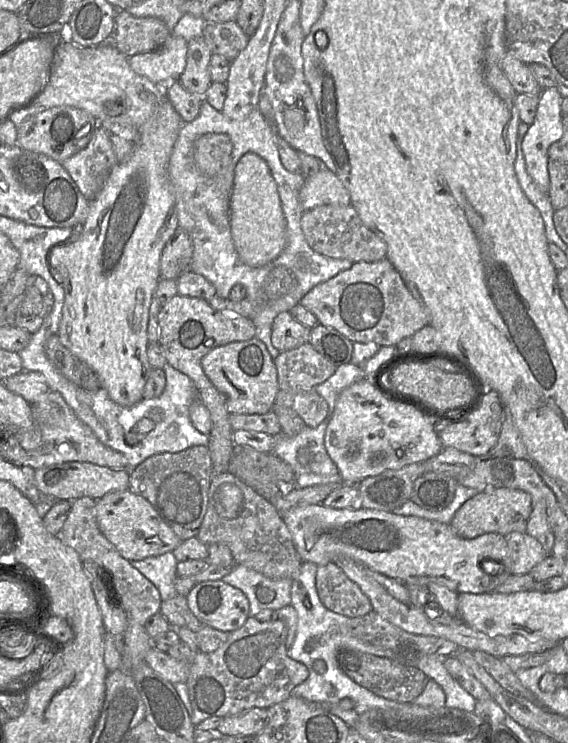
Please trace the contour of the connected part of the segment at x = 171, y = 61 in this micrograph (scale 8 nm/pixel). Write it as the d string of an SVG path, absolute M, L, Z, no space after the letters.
M173 33L158 50L136 54L129 58L131 69L152 82L167 86L178 81L187 62L188 43Z

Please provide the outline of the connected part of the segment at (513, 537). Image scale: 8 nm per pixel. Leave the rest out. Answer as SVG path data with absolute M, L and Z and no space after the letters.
M512 532L506 538L511 559L511 574L529 574L546 556L541 543L527 532Z

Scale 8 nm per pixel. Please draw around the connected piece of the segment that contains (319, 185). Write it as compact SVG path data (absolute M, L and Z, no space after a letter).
M321 169L314 175L305 178L304 184L299 190L299 200L305 211L326 204L340 206L351 204L348 190L336 173L329 169Z

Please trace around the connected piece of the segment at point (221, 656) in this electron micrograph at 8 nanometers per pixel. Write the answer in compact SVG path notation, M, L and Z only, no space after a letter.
M250 616L241 628L229 634L228 639L217 650L210 653L197 652L194 657L194 661L191 665L188 679L186 681L187 686L188 686L190 702L192 706L191 721L193 725L197 727L198 724L200 724L201 722L203 722L204 720L208 718L211 718L211 717L225 718L227 716L235 715L252 708L268 709L269 707L275 704L278 704L286 700L287 698L289 698L290 695L292 694L293 689L308 678L309 672L308 672L307 667L303 663L292 659L288 655L286 643L285 643L286 637L287 637L287 624L282 618L278 617L275 620L262 622L258 620L256 616Z

